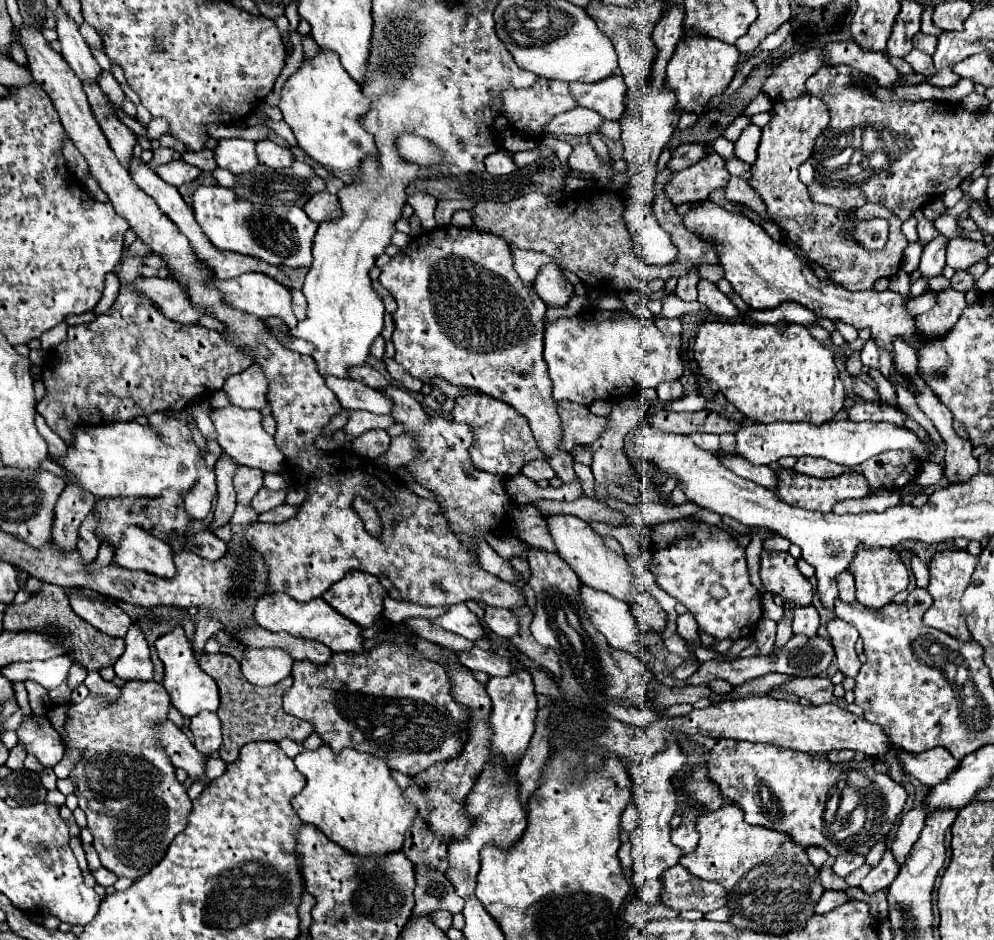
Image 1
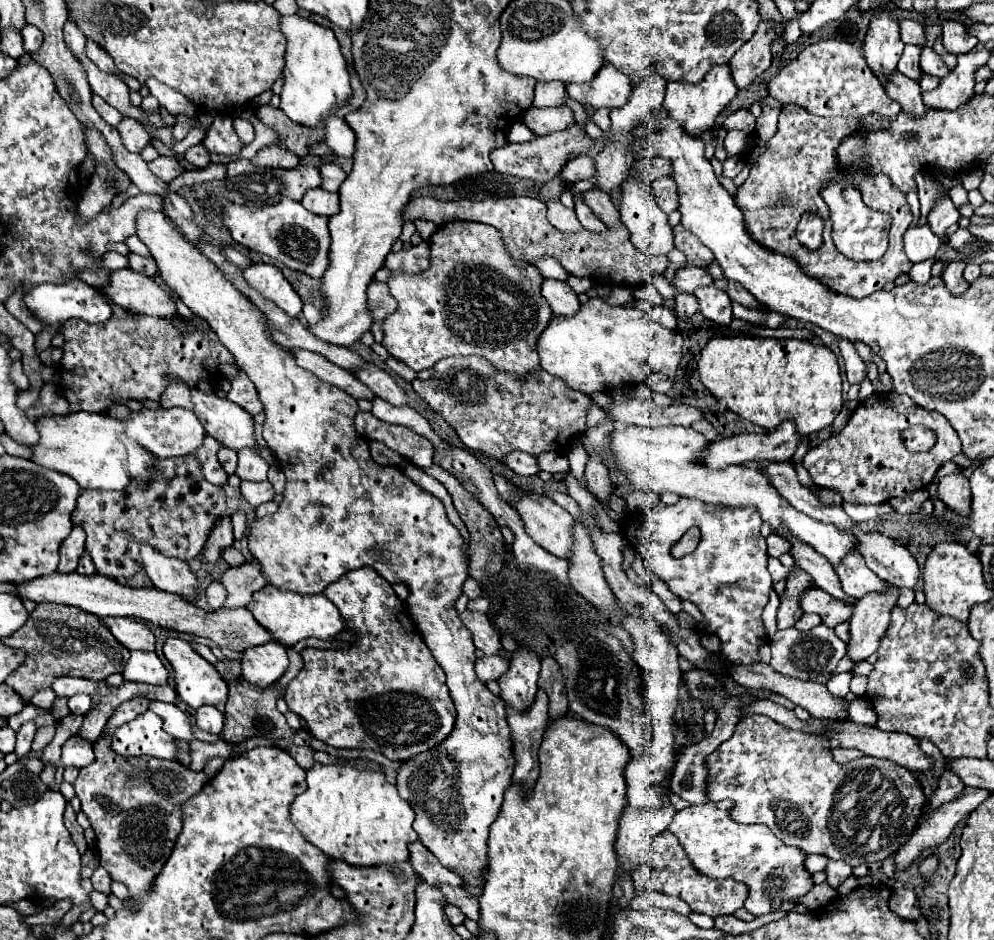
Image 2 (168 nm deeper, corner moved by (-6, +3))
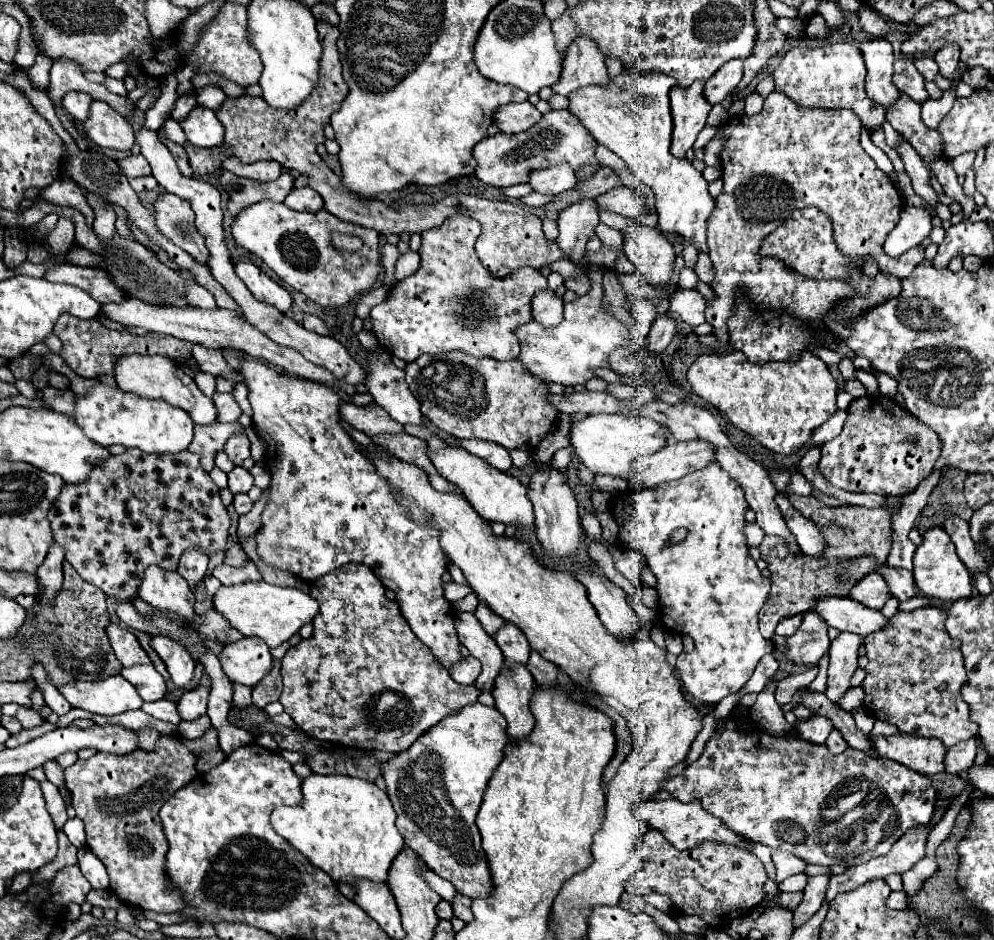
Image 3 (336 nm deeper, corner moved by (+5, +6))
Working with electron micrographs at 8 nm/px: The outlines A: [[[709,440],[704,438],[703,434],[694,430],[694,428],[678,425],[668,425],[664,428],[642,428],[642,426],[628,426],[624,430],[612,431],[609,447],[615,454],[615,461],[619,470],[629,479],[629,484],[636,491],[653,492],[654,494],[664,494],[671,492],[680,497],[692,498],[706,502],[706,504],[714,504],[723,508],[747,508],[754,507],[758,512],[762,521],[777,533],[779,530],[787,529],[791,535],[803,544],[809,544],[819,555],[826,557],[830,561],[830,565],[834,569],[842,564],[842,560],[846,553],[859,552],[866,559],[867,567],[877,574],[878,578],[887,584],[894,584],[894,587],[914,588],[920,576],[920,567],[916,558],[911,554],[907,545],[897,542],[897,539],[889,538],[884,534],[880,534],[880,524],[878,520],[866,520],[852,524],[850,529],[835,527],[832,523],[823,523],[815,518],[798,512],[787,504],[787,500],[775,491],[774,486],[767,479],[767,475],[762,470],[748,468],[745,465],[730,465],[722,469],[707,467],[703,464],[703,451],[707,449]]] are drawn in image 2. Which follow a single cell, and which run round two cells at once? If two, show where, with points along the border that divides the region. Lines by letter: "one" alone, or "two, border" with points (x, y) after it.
A: two, border (879, 533), (877, 531), (857, 530), (854, 534), (859, 551)

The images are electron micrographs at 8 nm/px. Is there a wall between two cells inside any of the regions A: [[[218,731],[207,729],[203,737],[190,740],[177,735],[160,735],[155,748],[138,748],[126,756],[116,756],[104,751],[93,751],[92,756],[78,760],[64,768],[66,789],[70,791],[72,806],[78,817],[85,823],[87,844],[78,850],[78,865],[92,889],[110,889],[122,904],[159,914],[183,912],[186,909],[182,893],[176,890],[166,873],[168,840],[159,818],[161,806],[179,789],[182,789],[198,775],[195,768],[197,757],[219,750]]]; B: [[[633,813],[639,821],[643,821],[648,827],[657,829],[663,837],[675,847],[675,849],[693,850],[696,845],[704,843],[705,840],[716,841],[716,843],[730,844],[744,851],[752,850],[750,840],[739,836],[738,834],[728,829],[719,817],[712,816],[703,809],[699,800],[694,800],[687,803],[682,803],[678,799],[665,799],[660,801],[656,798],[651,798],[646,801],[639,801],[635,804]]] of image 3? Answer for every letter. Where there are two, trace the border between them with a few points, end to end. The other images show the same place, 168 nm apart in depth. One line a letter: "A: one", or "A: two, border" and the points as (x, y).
A: two, border (85, 847), (102, 862), (110, 887)
B: one

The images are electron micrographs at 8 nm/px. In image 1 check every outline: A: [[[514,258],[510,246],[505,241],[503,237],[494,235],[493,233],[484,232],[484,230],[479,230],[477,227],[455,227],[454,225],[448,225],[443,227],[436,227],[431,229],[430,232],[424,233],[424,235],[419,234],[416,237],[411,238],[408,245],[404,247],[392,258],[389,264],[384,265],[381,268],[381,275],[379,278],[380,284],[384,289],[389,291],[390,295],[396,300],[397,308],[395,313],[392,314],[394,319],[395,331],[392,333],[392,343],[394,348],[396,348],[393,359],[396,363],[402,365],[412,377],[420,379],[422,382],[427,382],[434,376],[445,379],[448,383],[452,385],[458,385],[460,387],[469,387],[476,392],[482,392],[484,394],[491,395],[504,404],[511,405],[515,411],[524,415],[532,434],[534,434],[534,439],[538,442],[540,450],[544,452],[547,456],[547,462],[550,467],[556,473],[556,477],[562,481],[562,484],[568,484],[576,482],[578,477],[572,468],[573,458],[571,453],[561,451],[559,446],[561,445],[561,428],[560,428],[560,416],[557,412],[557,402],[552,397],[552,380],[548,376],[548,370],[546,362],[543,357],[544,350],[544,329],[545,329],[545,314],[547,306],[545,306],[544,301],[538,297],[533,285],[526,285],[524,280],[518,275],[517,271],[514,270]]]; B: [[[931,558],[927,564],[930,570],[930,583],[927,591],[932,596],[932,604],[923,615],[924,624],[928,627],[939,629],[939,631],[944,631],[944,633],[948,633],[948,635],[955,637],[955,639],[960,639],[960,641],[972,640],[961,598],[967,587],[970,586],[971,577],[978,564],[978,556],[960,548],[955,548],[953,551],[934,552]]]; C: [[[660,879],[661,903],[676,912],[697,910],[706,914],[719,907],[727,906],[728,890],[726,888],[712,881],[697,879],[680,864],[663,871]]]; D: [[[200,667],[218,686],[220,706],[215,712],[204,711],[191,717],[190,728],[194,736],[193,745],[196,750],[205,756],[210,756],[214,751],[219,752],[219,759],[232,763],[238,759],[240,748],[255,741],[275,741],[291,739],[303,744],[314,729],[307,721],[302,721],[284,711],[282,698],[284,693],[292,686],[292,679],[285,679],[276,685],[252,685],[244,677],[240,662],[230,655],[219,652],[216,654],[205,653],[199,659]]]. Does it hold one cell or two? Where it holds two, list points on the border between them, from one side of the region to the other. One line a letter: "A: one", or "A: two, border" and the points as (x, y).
A: one
B: one
C: one
D: two, border (216, 712), (220, 721), (221, 742), (218, 747), (219, 749)

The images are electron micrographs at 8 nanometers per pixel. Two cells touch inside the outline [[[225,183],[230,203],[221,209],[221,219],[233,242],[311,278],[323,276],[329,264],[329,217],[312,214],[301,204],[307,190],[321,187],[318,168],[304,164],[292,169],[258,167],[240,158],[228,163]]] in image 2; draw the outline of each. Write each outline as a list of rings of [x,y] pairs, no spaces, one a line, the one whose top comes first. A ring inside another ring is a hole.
[[[246,158],[231,161],[227,165],[225,178],[227,199],[230,203],[243,206],[265,207],[278,204],[282,199],[292,199],[301,202],[307,190],[321,187],[322,178],[318,168],[299,164],[292,169],[266,168],[254,165]]]
[[[282,199],[278,204],[265,207],[228,203],[221,209],[221,219],[232,241],[244,249],[273,258],[287,268],[317,280],[328,268],[331,243],[329,217],[310,213],[301,202]]]

